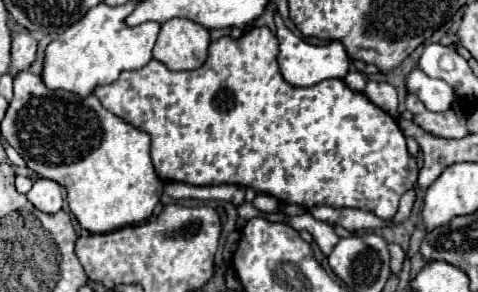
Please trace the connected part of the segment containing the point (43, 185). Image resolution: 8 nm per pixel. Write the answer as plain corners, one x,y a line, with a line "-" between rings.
37,179
31,191
27,193
27,199
43,213
57,213
63,205
61,187
49,179

